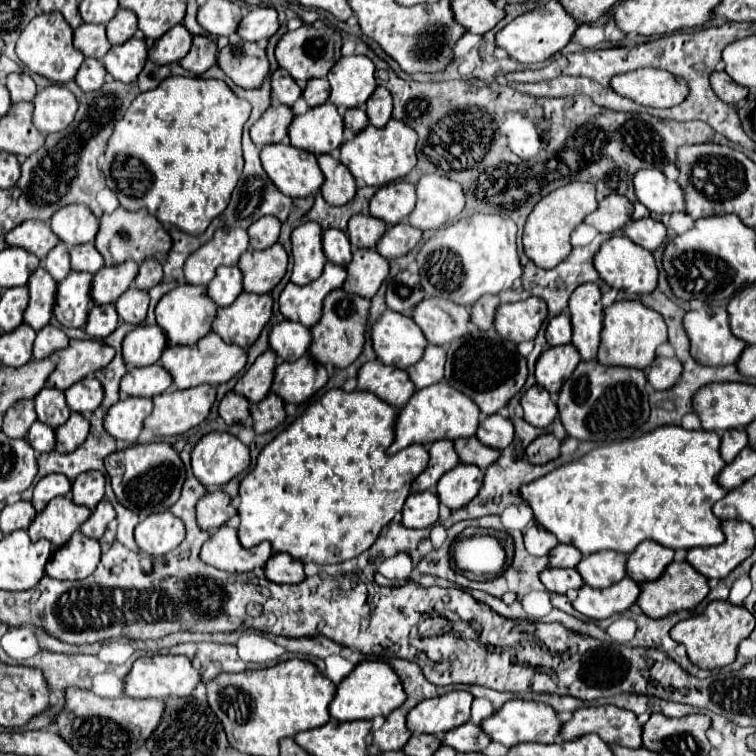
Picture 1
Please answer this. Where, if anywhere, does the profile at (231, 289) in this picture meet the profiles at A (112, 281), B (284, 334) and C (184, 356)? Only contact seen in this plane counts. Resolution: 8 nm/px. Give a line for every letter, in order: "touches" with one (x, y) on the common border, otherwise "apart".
A: apart
B: apart
C: apart

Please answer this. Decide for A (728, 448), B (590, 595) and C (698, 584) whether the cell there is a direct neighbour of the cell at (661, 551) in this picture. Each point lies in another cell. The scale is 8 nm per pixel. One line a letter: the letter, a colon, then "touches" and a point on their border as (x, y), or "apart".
A: apart
B: touches (633, 578)
C: touches (659, 576)

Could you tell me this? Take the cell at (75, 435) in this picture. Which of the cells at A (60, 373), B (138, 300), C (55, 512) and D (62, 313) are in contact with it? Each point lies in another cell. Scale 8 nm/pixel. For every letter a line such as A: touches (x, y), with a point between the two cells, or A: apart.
A: apart
B: apart
C: apart
D: apart

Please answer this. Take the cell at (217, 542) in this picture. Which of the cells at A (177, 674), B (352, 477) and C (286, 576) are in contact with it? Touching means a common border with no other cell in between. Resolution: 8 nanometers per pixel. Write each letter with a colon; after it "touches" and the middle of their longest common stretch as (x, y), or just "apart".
A: apart
B: touches (254, 545)
C: touches (266, 561)

